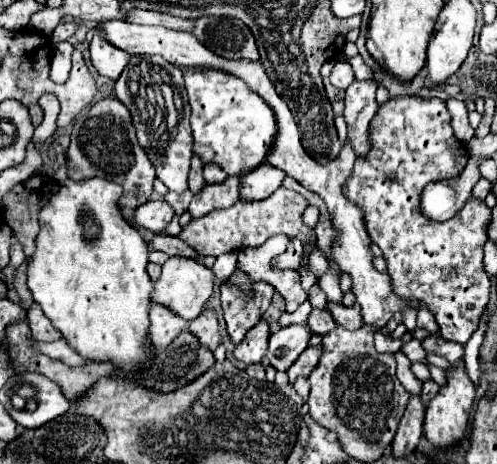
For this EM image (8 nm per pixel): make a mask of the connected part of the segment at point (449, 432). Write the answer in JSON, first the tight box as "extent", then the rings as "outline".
{"extent":[424,360,476,448],"outline":[[[464,360],[454,362],[450,370],[446,370],[446,384],[440,386],[438,394],[428,402],[426,408],[426,420],[424,420],[424,434],[432,442],[434,448],[446,448],[456,444],[470,422],[470,412],[474,410],[474,398],[476,398],[476,388],[472,380],[468,378],[468,370]]]}

